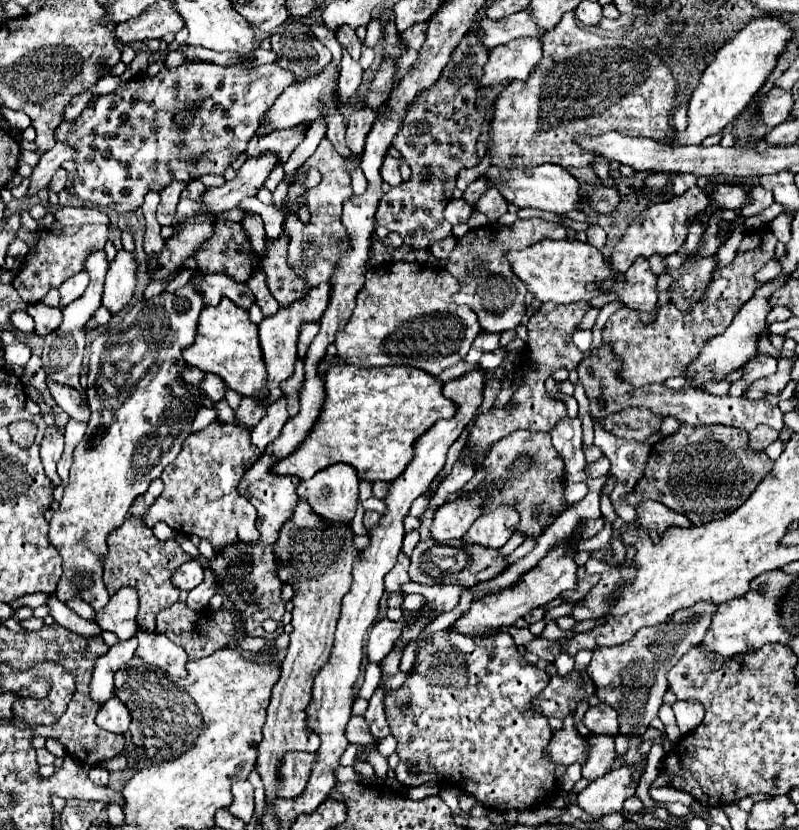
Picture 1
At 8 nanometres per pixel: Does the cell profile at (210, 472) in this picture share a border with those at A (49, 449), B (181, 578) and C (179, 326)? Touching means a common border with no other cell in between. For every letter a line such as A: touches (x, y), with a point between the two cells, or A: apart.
A: apart
B: apart
C: touches (175, 456)

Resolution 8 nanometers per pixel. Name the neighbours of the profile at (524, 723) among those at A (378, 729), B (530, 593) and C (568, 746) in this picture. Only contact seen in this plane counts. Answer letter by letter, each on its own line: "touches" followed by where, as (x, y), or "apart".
A: touches (385, 714)
B: touches (473, 634)
C: touches (545, 750)

